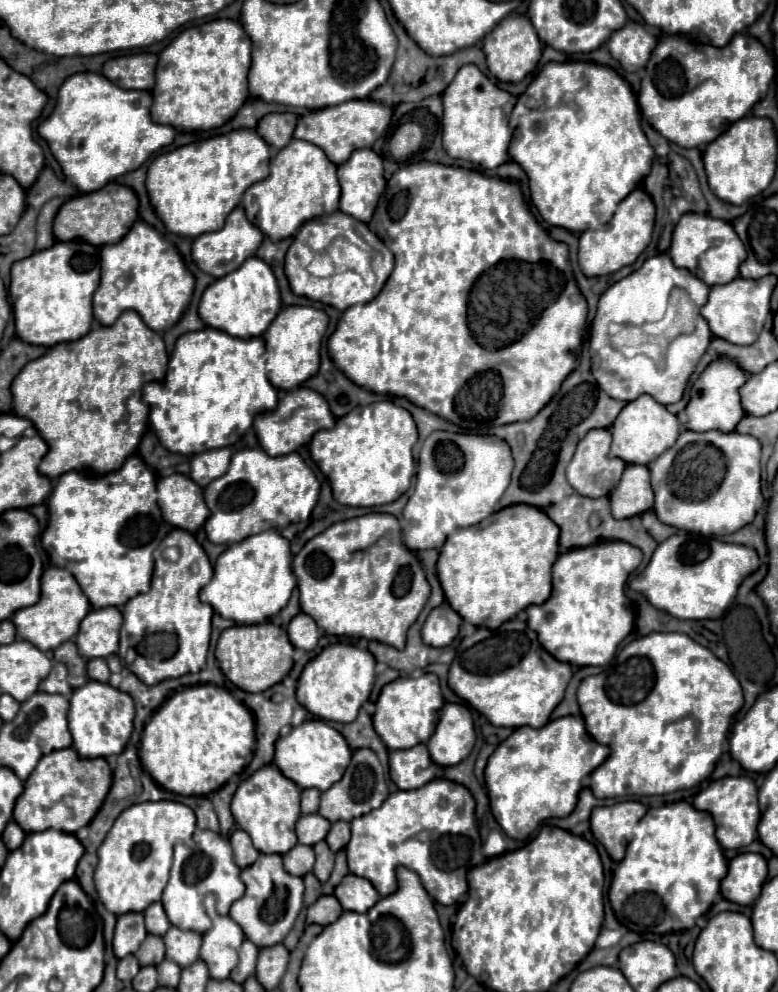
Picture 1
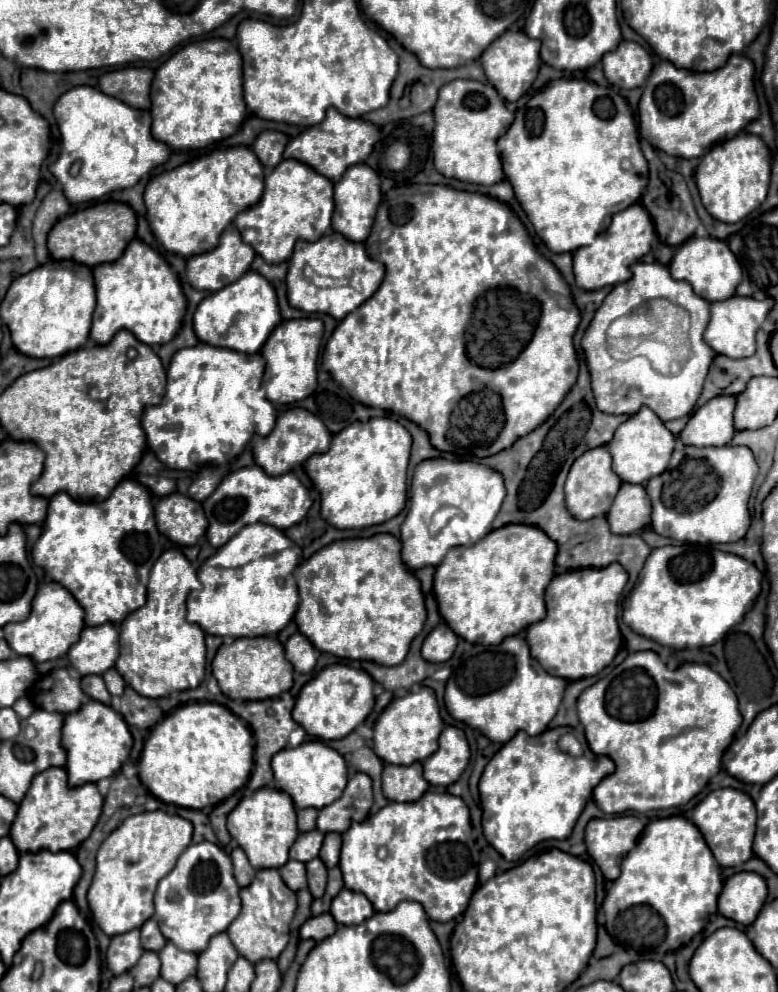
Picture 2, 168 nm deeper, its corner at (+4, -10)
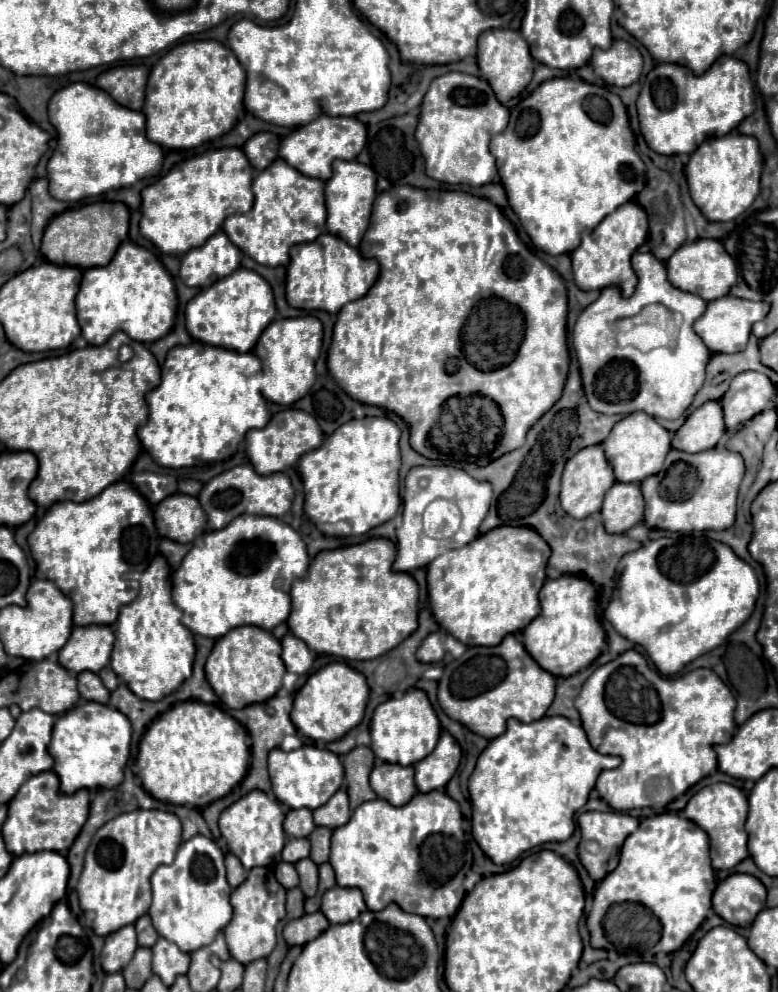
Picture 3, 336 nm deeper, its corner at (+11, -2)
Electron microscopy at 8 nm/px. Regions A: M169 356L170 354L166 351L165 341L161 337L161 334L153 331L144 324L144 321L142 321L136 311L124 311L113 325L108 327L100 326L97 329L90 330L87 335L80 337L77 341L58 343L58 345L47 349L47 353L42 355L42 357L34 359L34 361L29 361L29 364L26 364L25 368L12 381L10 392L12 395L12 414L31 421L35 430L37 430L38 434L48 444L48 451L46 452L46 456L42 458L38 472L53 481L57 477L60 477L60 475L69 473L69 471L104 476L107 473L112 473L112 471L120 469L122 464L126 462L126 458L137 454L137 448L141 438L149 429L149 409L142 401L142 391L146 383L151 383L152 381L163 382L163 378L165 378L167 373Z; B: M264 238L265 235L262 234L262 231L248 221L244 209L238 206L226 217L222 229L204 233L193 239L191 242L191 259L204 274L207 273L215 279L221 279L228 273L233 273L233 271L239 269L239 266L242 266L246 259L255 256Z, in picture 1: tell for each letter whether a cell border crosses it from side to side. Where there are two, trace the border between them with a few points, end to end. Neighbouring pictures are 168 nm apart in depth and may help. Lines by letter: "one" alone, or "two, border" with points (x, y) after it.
A: one
B: one

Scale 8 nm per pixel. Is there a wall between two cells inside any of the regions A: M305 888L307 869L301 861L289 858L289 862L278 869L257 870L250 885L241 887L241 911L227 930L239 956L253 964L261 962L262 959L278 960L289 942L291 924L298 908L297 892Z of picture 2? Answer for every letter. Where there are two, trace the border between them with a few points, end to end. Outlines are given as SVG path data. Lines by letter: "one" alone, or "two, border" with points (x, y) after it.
A: two, border (278, 869), (281, 880), (291, 890), (296, 892)

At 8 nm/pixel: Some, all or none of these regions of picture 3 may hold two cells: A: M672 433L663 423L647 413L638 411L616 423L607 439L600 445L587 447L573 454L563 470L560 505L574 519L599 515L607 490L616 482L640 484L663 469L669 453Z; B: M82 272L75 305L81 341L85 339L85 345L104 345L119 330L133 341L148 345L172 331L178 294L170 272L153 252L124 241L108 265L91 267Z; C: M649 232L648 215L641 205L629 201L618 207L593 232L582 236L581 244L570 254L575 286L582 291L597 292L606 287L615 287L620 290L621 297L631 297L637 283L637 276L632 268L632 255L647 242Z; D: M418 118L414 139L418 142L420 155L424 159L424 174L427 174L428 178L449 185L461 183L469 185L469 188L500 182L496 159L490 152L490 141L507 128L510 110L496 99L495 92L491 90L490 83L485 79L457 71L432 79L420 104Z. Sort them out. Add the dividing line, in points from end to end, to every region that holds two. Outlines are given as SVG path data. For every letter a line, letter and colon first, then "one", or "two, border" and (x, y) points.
A: two, border (602, 444), (604, 455), (616, 481)
B: one
C: one
D: one

